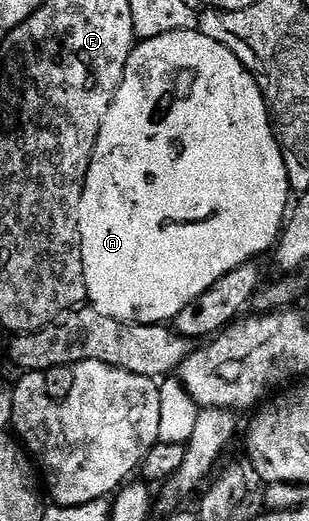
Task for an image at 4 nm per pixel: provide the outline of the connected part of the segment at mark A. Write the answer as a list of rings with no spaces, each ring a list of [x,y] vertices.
[[[199,29],[163,33],[163,37],[151,37],[150,39],[140,40],[140,42],[134,46],[133,52],[129,54],[125,76],[119,85],[119,89],[115,93],[112,103],[109,105],[109,111],[105,115],[103,125],[99,129],[99,137],[97,138],[95,149],[93,150],[93,160],[89,166],[89,172],[85,178],[85,188],[83,189],[81,208],[79,209],[79,217],[77,218],[77,228],[81,230],[81,252],[83,253],[85,293],[88,302],[92,304],[92,306],[99,308],[107,317],[115,317],[124,323],[168,324],[180,313],[180,311],[187,309],[191,304],[196,303],[199,296],[210,291],[215,285],[215,281],[219,281],[224,275],[231,273],[239,265],[256,260],[258,258],[256,255],[263,254],[269,246],[270,250],[270,248],[280,240],[281,232],[287,222],[287,212],[291,207],[289,195],[291,196],[291,188],[289,185],[287,165],[285,164],[285,153],[281,149],[281,144],[277,142],[277,133],[273,126],[273,120],[269,114],[269,104],[266,100],[264,91],[261,89],[260,82],[253,75],[252,71],[245,68],[241,58],[235,53],[231,53],[231,49],[227,49],[219,41],[211,41],[211,37],[207,37]]]

